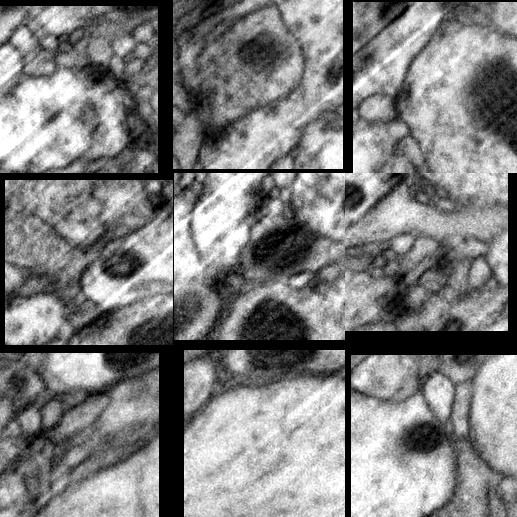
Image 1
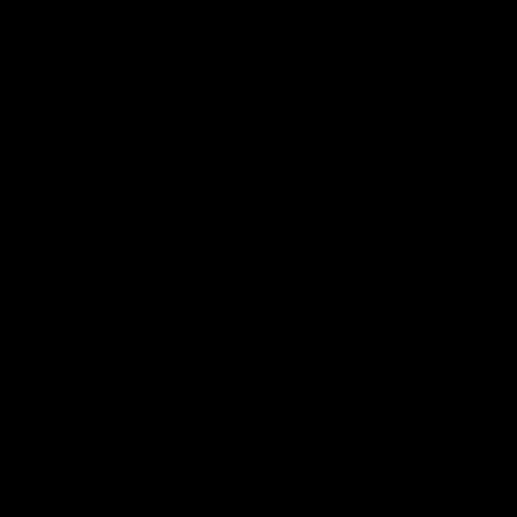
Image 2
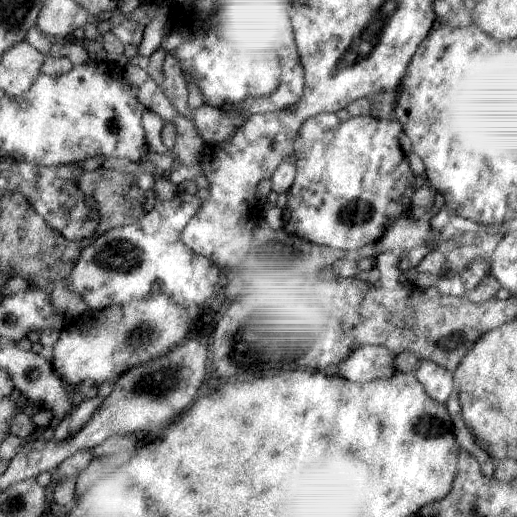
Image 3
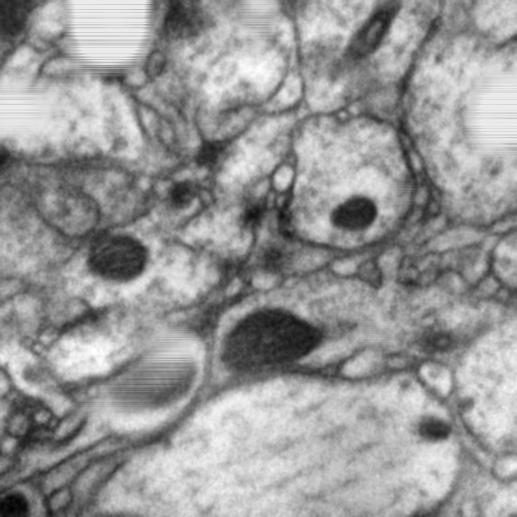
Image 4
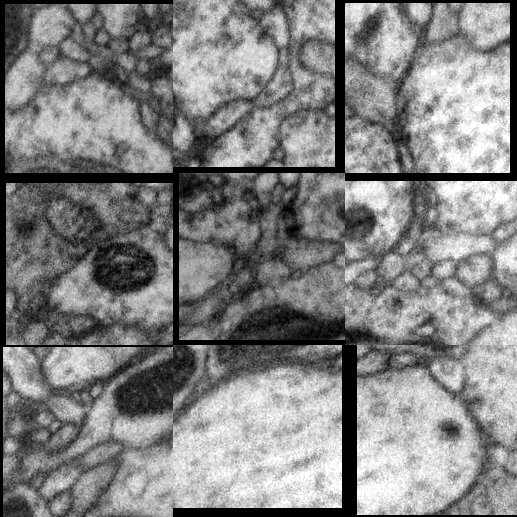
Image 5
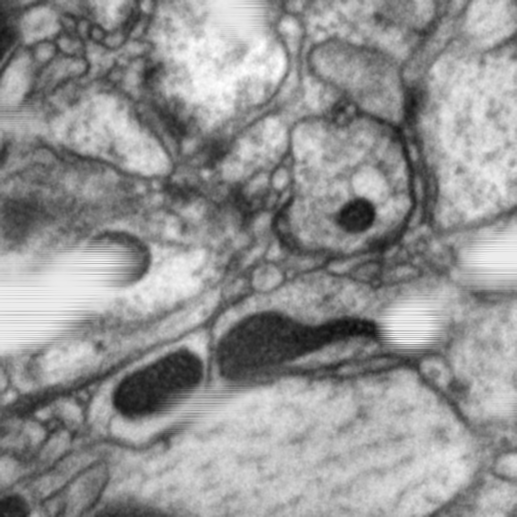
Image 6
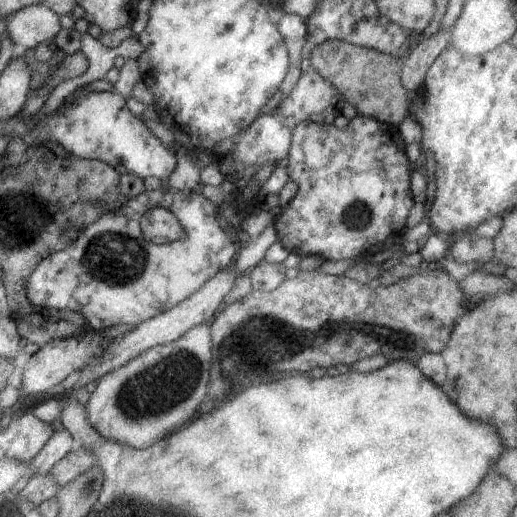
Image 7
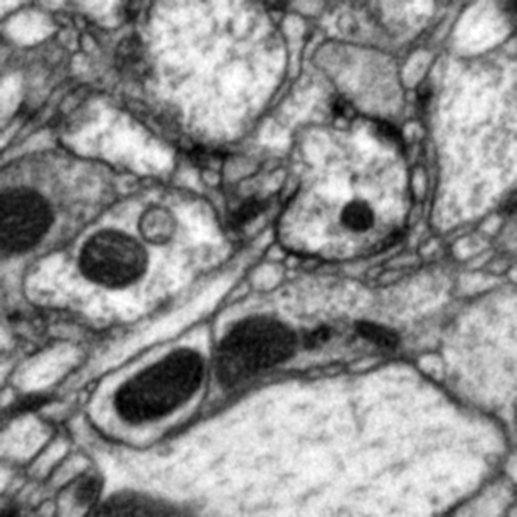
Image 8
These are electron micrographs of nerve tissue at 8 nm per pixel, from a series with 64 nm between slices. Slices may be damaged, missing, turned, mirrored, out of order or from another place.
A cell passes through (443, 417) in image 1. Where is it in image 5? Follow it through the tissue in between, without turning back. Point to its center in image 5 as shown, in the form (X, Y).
(451, 373)

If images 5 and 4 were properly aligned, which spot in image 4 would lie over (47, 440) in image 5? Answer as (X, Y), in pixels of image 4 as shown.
(44, 438)

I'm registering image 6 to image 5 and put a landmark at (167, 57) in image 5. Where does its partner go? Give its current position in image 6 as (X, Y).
(163, 54)

